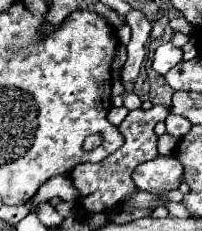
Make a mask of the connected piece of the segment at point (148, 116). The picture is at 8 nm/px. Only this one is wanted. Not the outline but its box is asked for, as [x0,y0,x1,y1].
[71,105,169,215]

